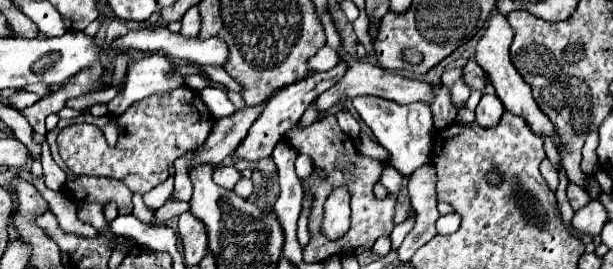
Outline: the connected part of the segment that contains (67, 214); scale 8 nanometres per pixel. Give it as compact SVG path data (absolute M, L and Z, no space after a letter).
M21 171L19 177L32 183L37 190L39 190L50 210L54 212L54 216L58 218L58 224L62 230L66 232L72 232L72 234L80 234L80 236L88 236L88 238L94 238L98 232L96 228L88 226L88 224L82 224L76 216L76 206L74 202L68 198L68 196L62 196L60 192L54 192L54 190L48 190L45 186L43 177L35 177L32 174L27 174L27 171Z

